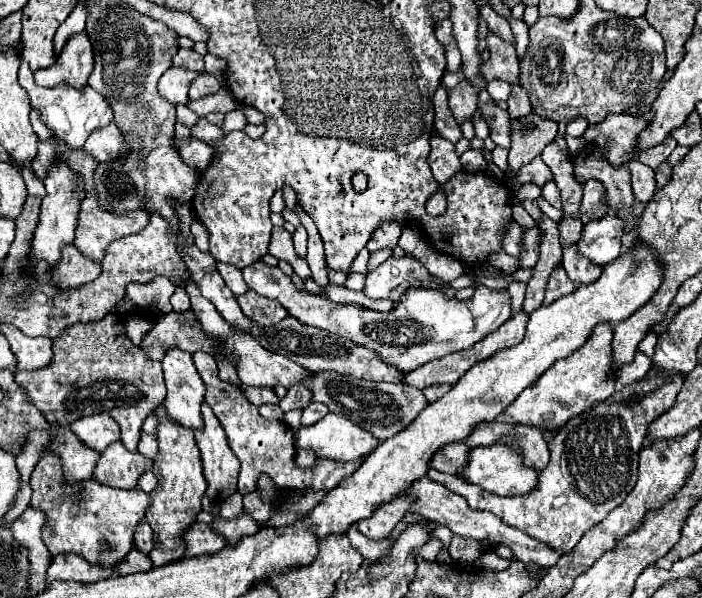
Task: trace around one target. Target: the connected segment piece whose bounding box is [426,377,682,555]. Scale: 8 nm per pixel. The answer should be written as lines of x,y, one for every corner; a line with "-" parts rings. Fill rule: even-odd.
672,377
668,385
660,385
660,389
656,389
656,393
648,393
648,397
640,397
636,405
600,403
590,411
572,417
556,431
552,441
548,441
550,463
540,473
538,487
532,489
532,493
500,497
432,467
426,475
446,485
450,491
460,493
472,509
494,513
504,523
528,533
544,545
550,545
560,555
570,553
580,537
598,525
632,491
638,479
638,453
644,447
646,427
674,405
680,389
682,377

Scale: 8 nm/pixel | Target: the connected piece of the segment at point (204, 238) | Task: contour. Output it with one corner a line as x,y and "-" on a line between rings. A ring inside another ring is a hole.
198,219
192,221
192,235
196,239
196,247
200,247
202,251
208,251
208,231

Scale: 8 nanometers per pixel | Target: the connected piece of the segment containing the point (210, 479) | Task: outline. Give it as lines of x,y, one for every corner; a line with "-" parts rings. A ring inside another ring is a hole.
206,401
202,405
202,419
204,427
196,429
194,437
202,455
202,469
208,483
206,495
212,501
218,501
220,497
224,501
228,495
236,491
240,463
226,441
226,433
220,421
216,419
214,411

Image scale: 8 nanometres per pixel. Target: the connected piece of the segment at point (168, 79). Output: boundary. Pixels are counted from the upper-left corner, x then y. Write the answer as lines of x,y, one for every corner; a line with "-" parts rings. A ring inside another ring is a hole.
168,69
160,81
158,81
158,93
160,97
164,97
168,103
172,105
186,105
186,93
188,93
188,85
190,81
196,77
198,73
188,71
188,69

